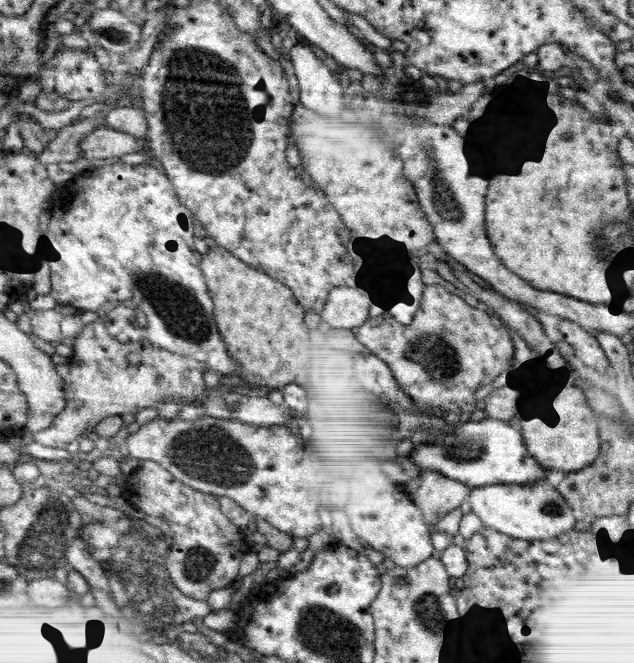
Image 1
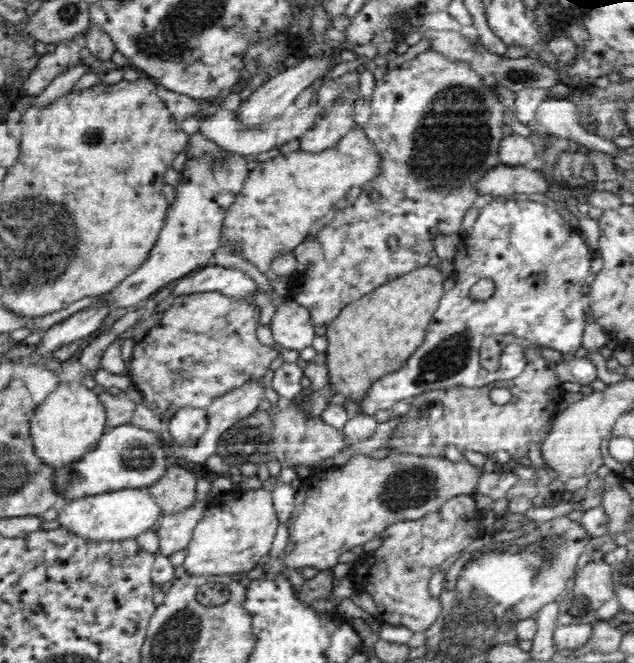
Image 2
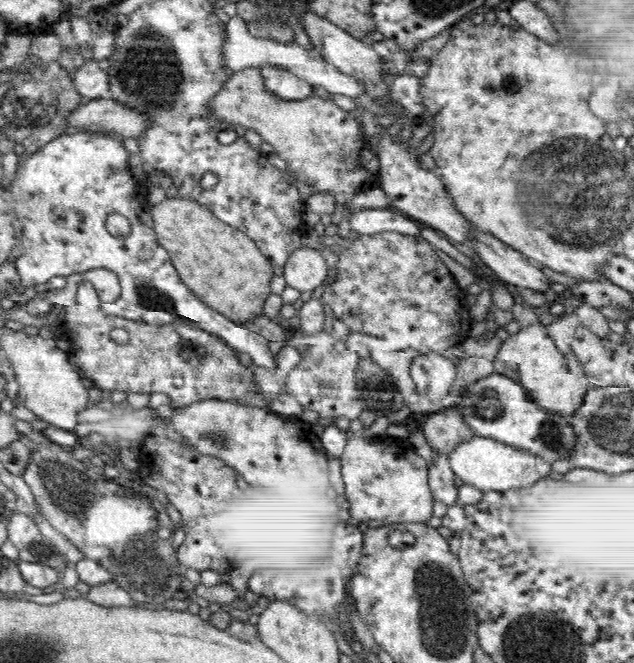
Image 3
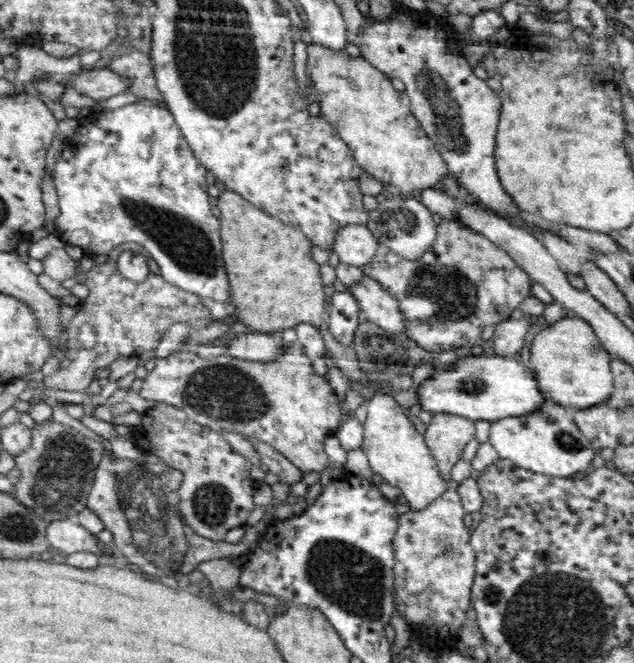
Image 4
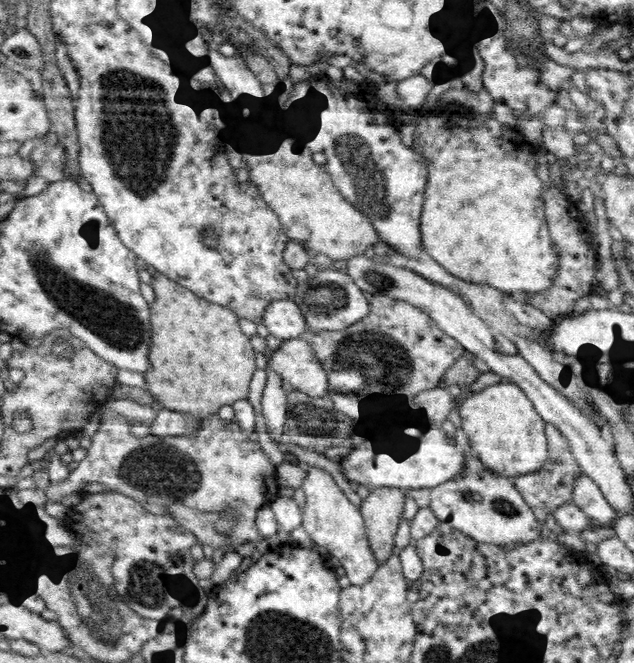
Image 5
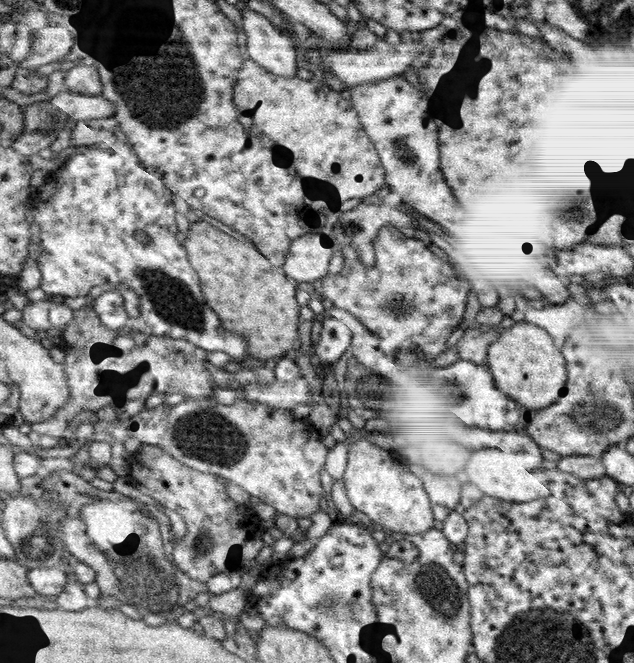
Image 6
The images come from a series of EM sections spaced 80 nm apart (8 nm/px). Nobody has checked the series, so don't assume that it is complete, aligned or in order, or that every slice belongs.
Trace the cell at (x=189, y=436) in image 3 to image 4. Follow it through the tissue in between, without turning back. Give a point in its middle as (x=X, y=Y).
(x=280, y=402)

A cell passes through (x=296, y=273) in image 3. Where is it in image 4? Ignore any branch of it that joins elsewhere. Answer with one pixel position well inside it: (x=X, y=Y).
(x=356, y=245)

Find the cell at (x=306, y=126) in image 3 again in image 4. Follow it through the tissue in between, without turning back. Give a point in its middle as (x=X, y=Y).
(x=377, y=123)

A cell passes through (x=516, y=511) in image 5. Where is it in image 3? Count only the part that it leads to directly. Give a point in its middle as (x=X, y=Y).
(x=483, y=463)

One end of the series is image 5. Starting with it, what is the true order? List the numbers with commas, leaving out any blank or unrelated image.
5, 4, 1, 6, 2, 3

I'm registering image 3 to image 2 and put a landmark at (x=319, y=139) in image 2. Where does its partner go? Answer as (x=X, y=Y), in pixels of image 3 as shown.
(x=285, y=80)

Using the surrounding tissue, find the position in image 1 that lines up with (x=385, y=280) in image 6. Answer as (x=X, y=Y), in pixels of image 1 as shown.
(x=422, y=332)

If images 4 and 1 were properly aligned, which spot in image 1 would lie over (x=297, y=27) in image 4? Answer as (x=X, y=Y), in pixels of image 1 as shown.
(x=290, y=89)

